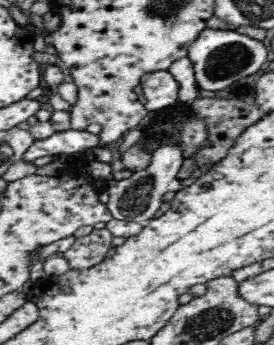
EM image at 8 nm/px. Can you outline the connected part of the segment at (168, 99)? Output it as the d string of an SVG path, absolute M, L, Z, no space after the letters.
M154 71L144 75L141 82L144 96L148 102L145 105L147 112L161 112L170 110L178 100L179 84L174 76L166 71Z

